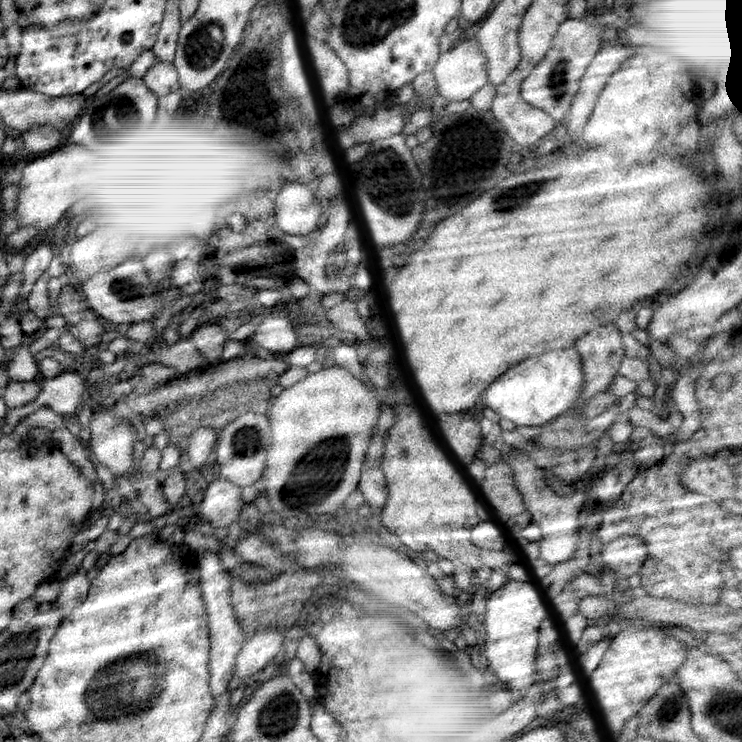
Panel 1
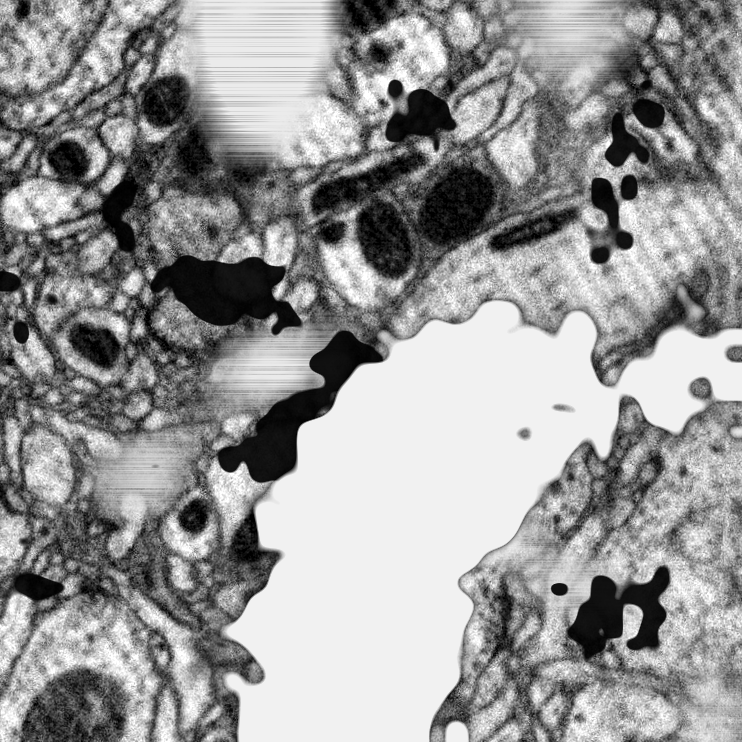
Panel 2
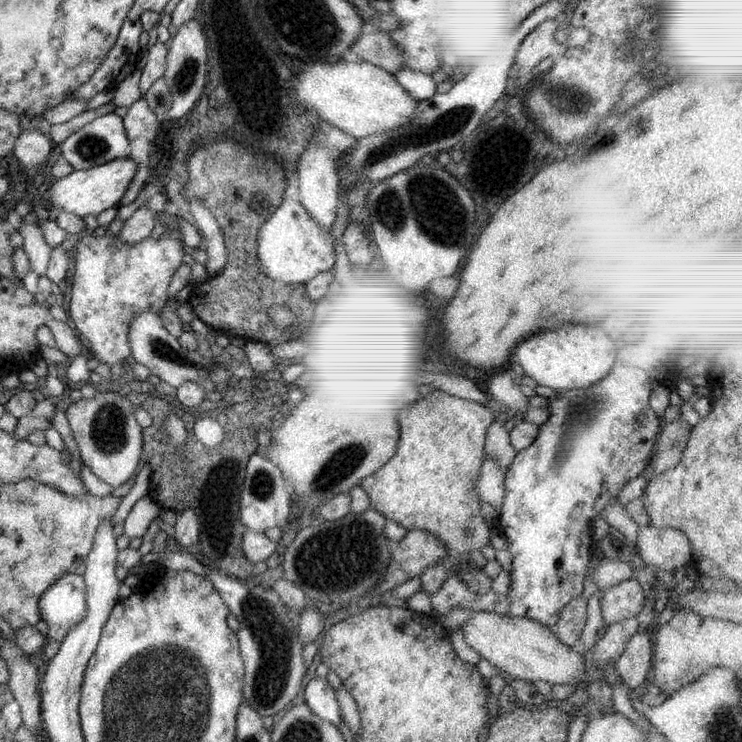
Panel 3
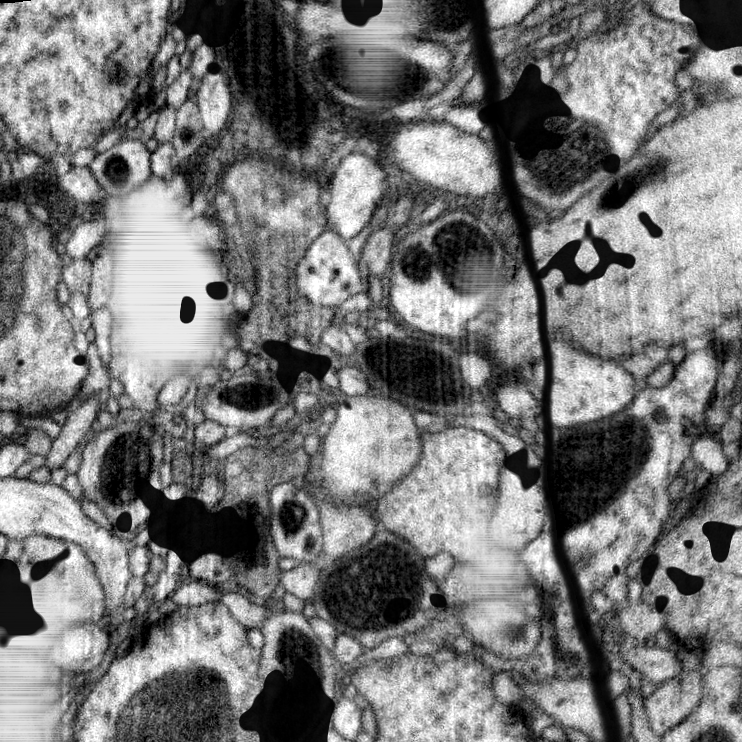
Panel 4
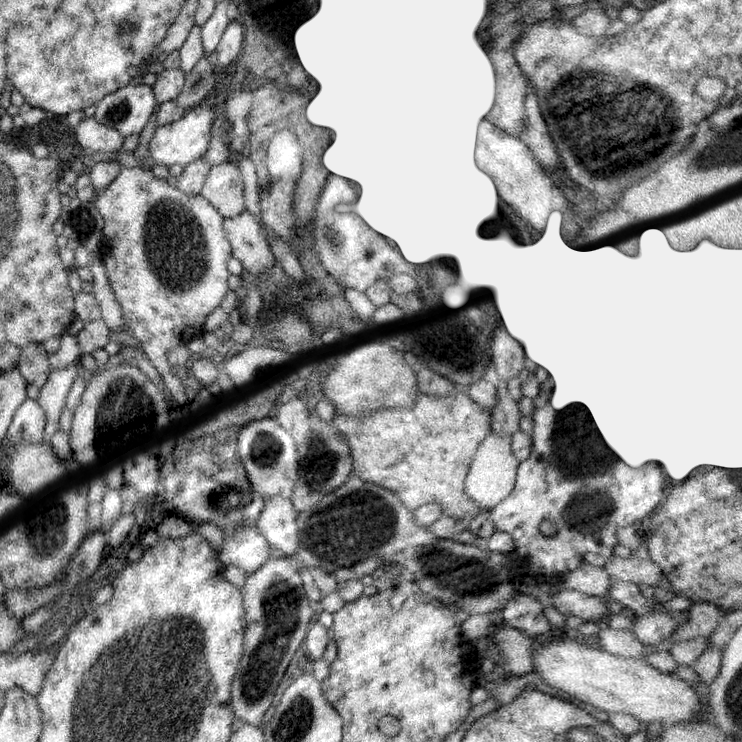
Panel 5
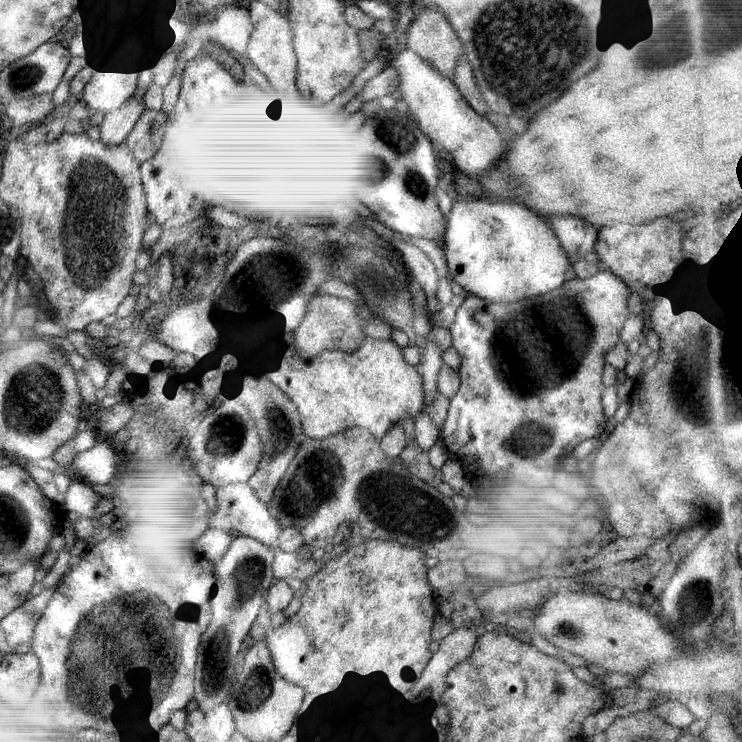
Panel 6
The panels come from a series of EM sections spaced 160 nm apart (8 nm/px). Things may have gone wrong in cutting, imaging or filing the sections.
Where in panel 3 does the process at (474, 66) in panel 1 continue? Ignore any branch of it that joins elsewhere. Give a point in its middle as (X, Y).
(539, 44)

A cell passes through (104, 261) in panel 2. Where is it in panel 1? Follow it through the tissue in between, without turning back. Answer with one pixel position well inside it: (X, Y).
(104, 250)

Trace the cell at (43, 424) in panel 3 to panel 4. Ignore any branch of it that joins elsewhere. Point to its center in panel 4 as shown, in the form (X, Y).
(78, 424)

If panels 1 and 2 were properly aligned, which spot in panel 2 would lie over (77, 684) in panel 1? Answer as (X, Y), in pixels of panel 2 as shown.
(19, 715)

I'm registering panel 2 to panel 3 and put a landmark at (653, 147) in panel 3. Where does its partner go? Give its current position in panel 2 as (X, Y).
(625, 217)

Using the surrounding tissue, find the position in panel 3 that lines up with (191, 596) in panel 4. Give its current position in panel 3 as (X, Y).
(178, 561)

